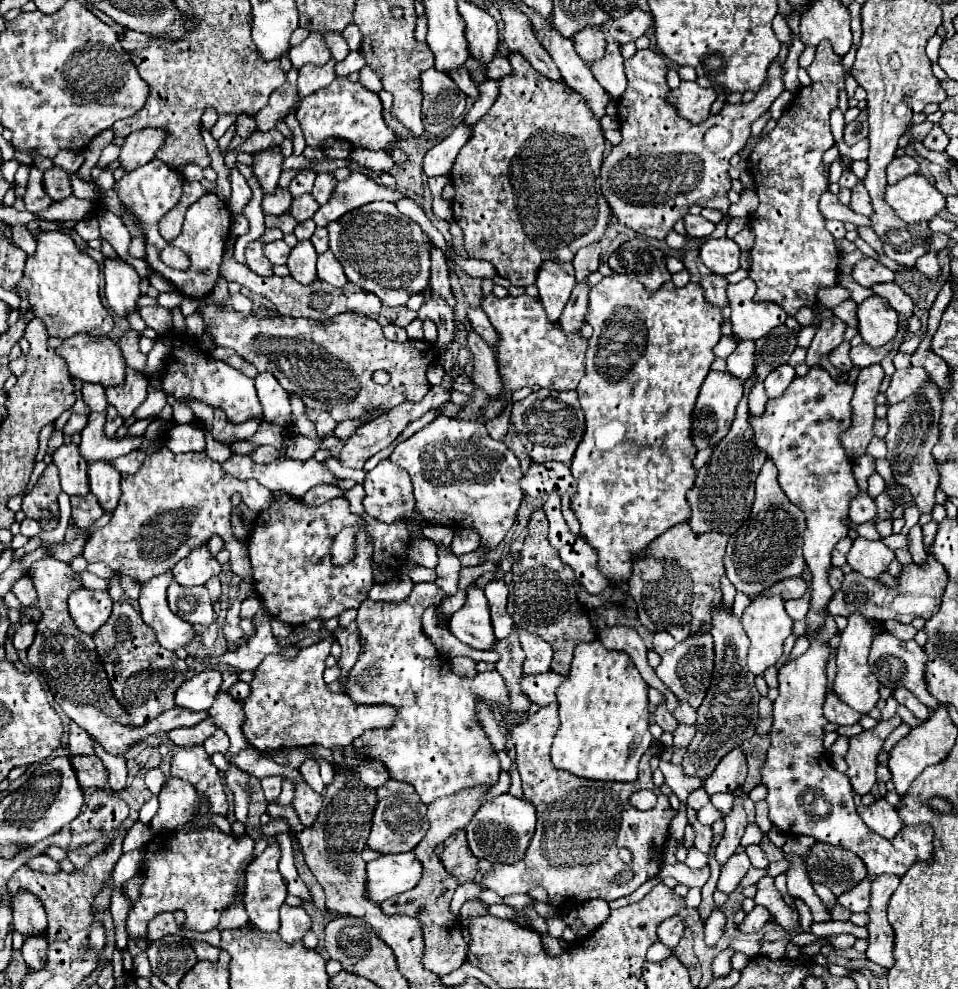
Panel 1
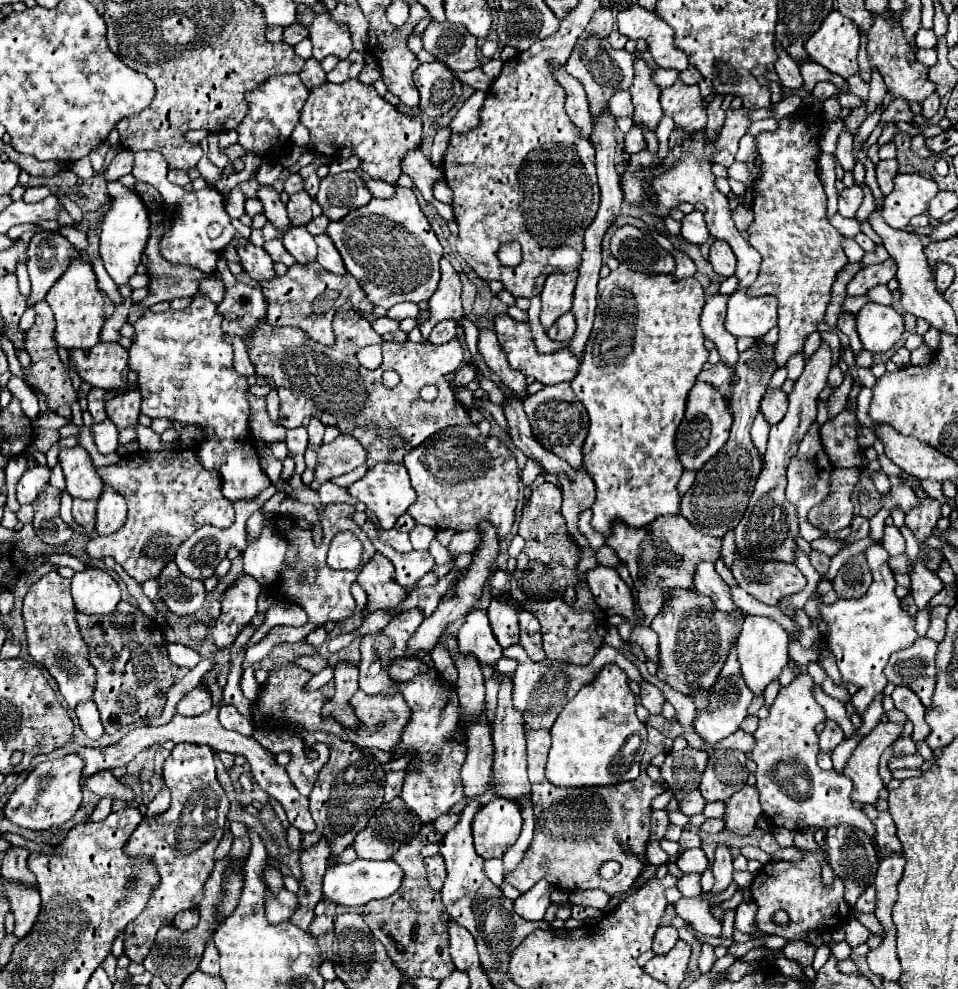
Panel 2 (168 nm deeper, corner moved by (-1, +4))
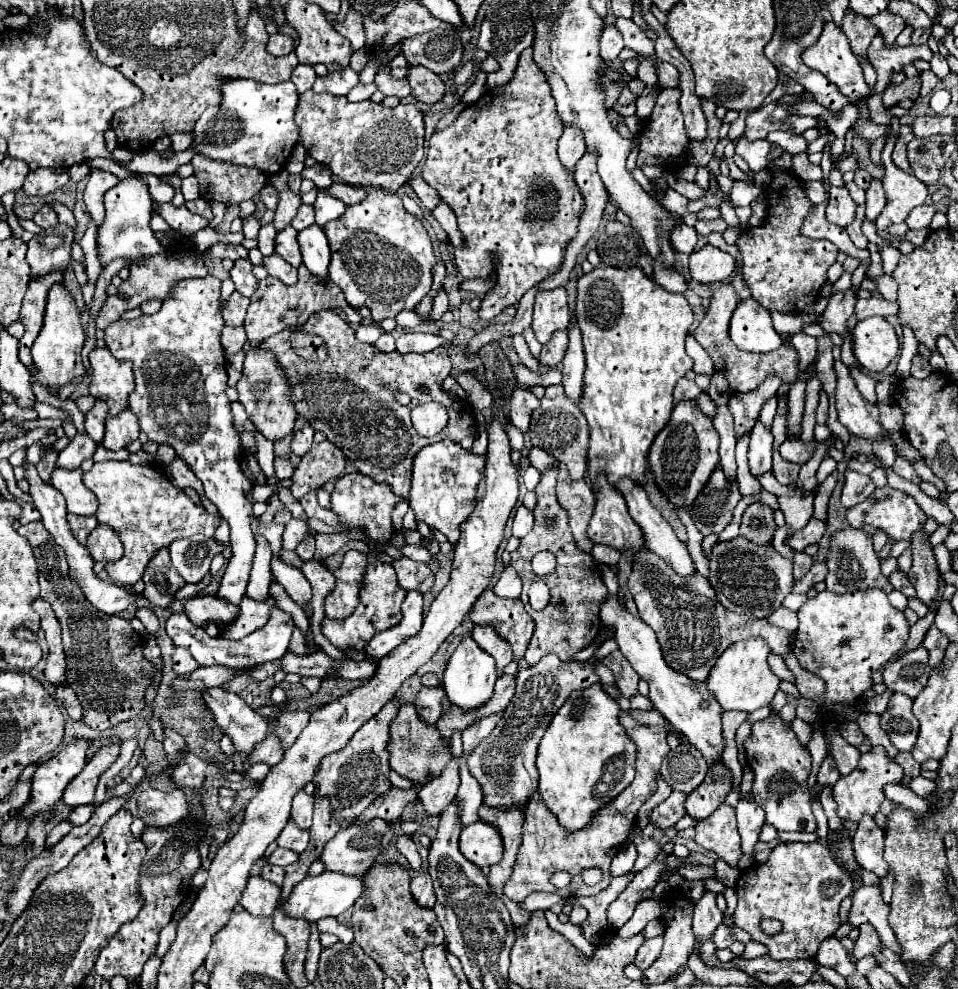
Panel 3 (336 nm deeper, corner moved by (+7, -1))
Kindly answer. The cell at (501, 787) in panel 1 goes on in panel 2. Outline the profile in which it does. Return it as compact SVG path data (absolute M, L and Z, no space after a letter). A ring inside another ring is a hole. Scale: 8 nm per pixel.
M443 814L435 820L434 826L437 832L444 835L457 824L458 820L459 814Z

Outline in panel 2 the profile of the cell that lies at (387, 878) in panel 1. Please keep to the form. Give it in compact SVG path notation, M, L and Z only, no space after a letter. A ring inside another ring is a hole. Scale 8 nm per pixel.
M355 860L351 864L337 864L327 868L323 876L323 894L337 904L365 906L369 900L389 898L399 890L401 882L403 882L403 870L395 860L383 860L383 862Z

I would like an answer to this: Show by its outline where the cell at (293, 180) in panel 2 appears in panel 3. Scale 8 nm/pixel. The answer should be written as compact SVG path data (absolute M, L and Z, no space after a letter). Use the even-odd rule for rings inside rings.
M265 185L263 189L261 189L261 193L259 193L259 199L261 199L261 203L267 207L267 209L275 209L275 205L277 205L277 193L275 193L275 189L271 189L271 185Z

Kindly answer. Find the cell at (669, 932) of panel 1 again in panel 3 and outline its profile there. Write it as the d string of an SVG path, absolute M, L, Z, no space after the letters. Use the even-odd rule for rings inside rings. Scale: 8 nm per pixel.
M655 937L655 939L649 939L645 941L639 951L637 951L637 957L635 957L635 965L645 971L657 957L659 957L659 949L663 945L663 939L661 937Z

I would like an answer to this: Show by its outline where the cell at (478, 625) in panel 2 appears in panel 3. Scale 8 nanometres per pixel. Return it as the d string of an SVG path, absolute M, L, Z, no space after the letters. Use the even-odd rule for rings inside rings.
M465 637L459 643L459 647L455 649L455 653L451 655L451 661L447 663L447 669L445 669L443 689L449 697L449 701L465 713L475 711L491 699L495 681L497 681L497 677L495 677L495 659L489 653L483 653L483 649L479 649L479 645L475 645L475 641L471 641L471 637Z

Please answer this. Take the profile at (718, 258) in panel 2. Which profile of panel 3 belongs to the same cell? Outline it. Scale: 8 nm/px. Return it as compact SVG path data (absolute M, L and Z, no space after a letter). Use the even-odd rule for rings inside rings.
M705 245L689 255L689 273L699 283L725 281L733 275L733 269L735 259L713 245Z

